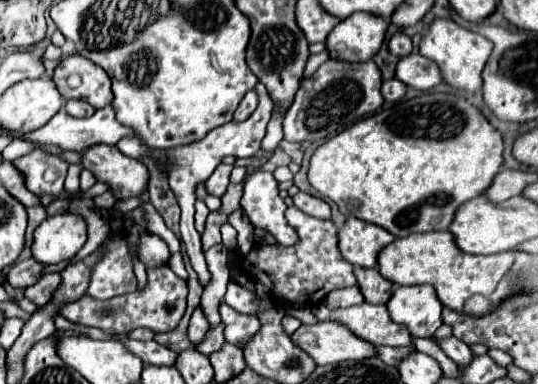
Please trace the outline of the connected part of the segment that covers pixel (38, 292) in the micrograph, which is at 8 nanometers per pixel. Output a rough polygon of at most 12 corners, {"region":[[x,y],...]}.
{"region":[[58,272],[42,276],[24,290],[36,306],[50,300],[60,284]]}

